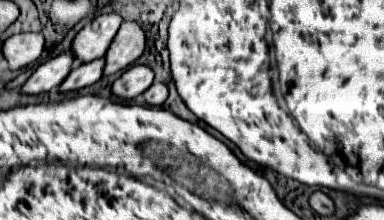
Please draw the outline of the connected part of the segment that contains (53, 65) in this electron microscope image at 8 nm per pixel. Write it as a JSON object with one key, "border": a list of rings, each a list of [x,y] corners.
{"border":[[[66,51],[58,57],[42,63],[32,73],[32,77],[24,83],[22,91],[30,93],[30,95],[38,95],[38,93],[46,93],[46,91],[58,87],[68,77],[68,73],[72,71],[72,65],[74,65],[74,53],[72,51]]]}

